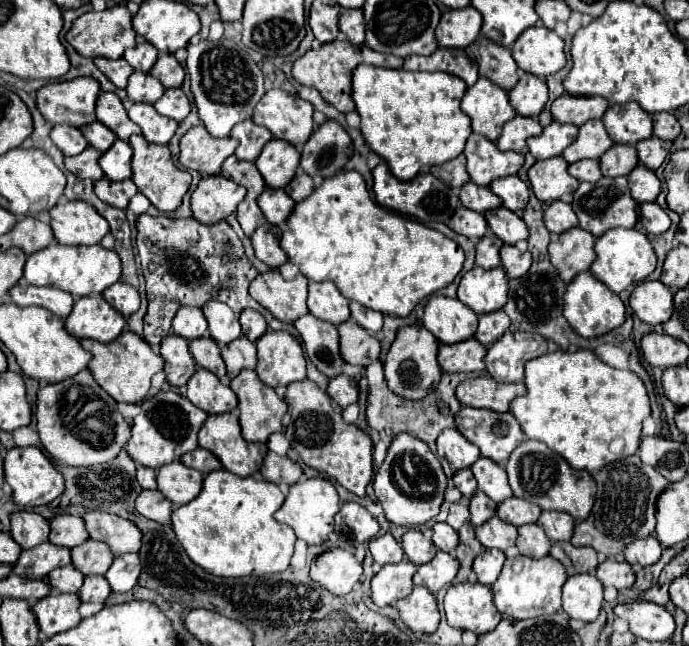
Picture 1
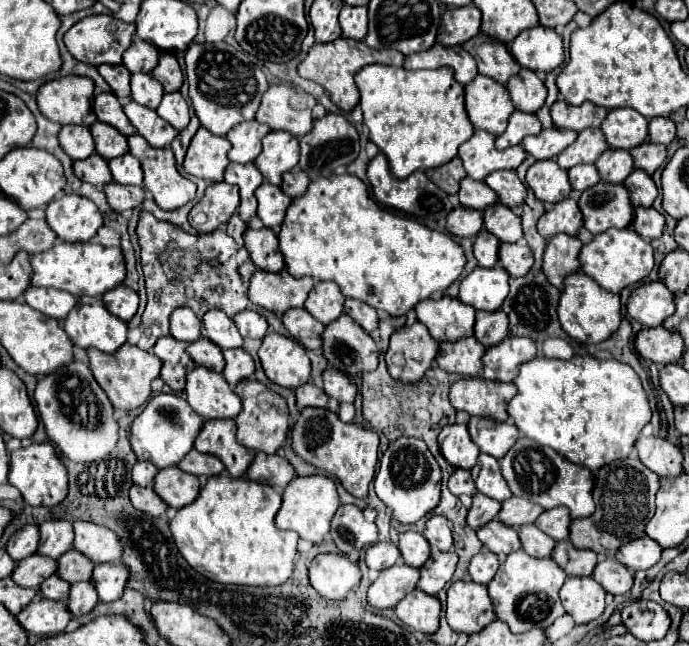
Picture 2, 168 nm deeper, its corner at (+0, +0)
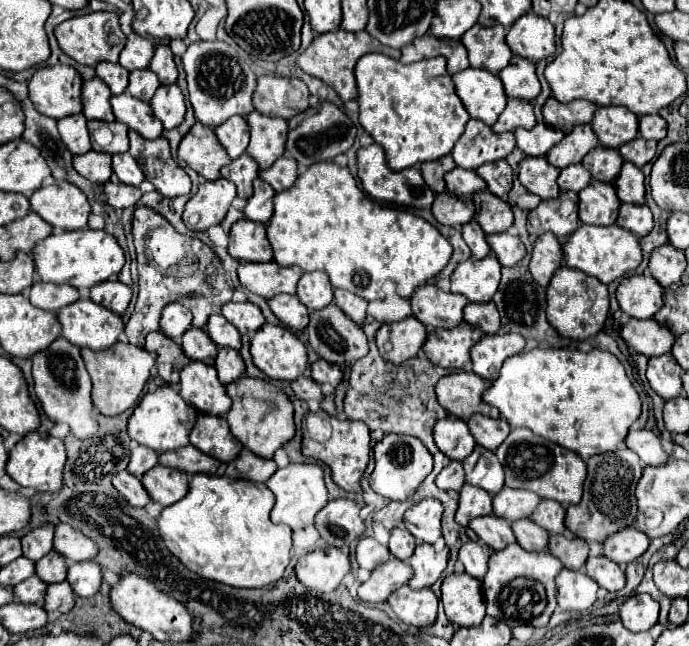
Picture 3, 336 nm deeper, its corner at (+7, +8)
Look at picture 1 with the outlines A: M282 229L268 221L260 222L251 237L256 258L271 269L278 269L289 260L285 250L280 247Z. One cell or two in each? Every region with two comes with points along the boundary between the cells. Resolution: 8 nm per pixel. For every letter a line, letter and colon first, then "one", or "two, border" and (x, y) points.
A: one

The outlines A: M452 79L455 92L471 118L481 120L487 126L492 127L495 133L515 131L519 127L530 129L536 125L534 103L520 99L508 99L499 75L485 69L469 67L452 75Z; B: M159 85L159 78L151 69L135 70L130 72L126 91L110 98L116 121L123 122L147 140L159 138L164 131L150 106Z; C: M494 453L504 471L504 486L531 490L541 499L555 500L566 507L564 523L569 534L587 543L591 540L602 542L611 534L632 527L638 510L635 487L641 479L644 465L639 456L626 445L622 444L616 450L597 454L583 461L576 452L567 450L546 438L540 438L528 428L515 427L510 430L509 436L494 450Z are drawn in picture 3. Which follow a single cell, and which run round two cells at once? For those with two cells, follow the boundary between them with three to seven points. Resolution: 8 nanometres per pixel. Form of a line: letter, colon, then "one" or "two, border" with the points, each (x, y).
A: two, border (508, 99), (501, 113), (493, 126)
B: two, border (126, 91), (138, 97), (149, 103)
C: two, border (586, 461), (586, 475), (582, 483), (581, 496), (577, 502), (566, 507)

